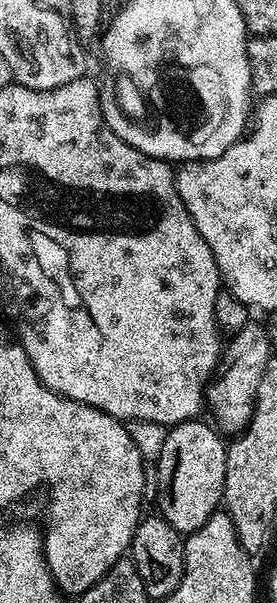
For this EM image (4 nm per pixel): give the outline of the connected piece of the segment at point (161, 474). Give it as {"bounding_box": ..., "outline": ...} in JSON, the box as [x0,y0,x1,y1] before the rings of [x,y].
{"bounding_box":[154,418,226,533],"outline":[[[195,418],[175,424],[166,437],[166,445],[162,445],[160,458],[154,463],[159,514],[181,533],[202,529],[202,525],[206,525],[221,506],[224,497],[226,443],[220,440],[221,432],[211,422],[200,422],[199,418]]]}

